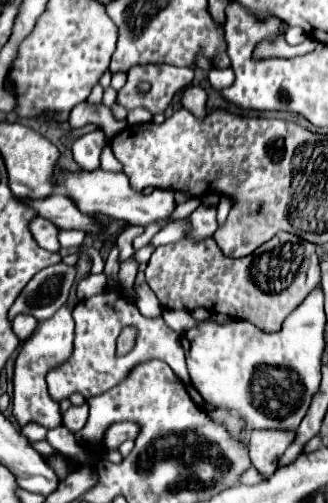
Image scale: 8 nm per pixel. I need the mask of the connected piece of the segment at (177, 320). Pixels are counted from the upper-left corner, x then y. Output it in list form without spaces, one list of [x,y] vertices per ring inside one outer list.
[[[164,309],[162,317],[172,330],[180,334],[192,329],[194,325],[198,325],[198,321],[192,317],[192,313],[184,310]]]

